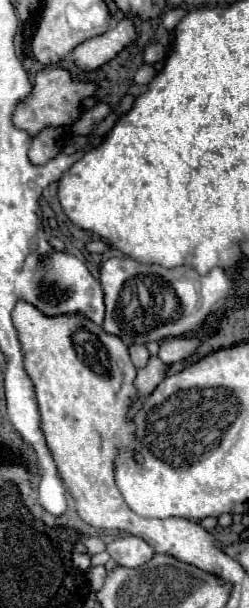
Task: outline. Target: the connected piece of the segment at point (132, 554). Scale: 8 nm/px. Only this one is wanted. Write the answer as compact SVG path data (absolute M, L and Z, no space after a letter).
M123 535L111 541L107 545L107 551L123 567L139 567L155 555L153 547L135 535Z

